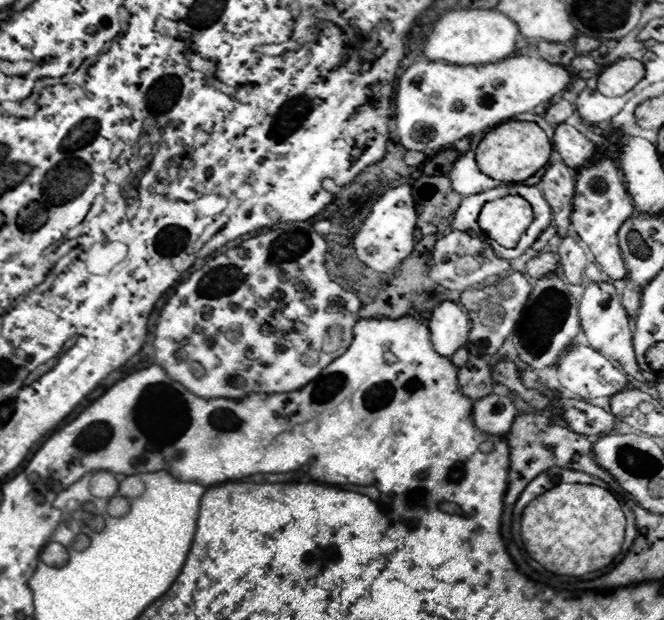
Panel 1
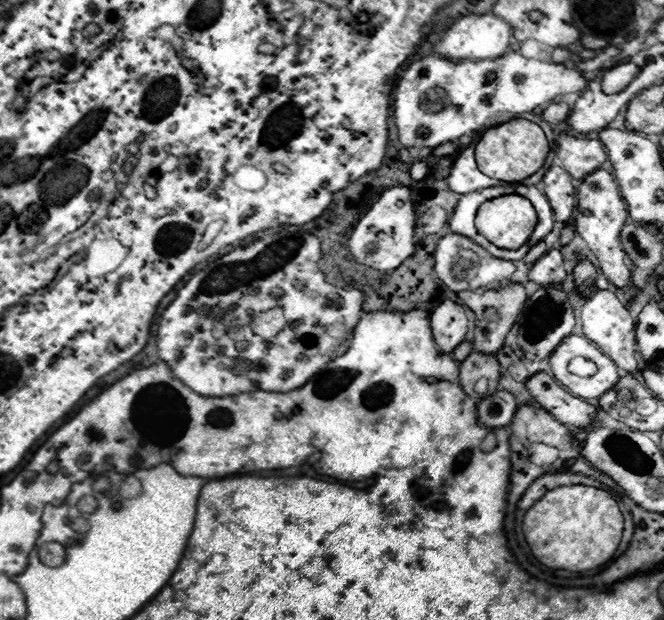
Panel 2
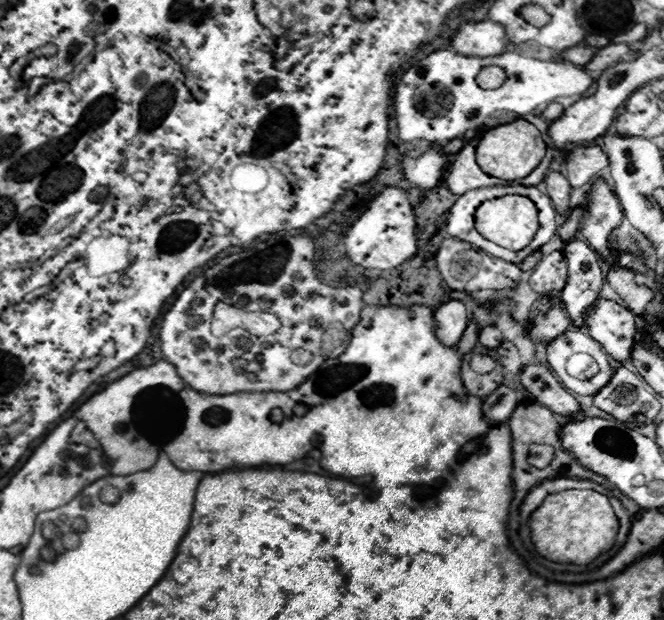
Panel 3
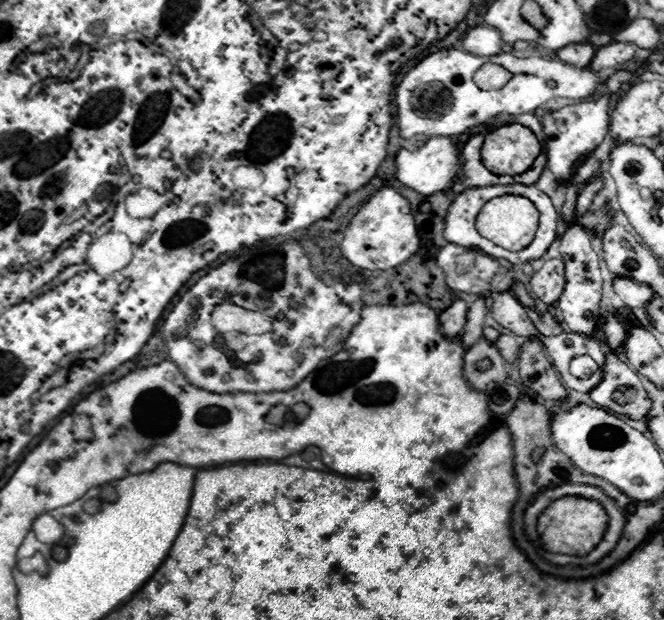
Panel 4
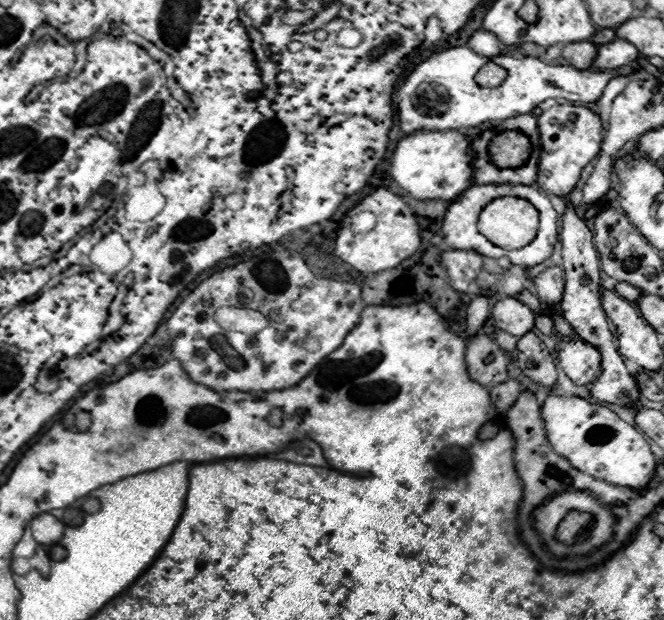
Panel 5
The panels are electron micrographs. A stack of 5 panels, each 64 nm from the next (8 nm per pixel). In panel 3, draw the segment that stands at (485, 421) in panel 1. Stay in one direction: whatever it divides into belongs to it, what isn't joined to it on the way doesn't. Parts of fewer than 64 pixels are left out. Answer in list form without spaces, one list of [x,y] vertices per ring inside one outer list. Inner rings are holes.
[[[500,386],[496,392],[492,392],[484,400],[482,412],[490,424],[500,424],[500,422],[506,422],[510,418],[510,414],[514,412],[516,406],[518,406],[516,392],[508,386]]]

